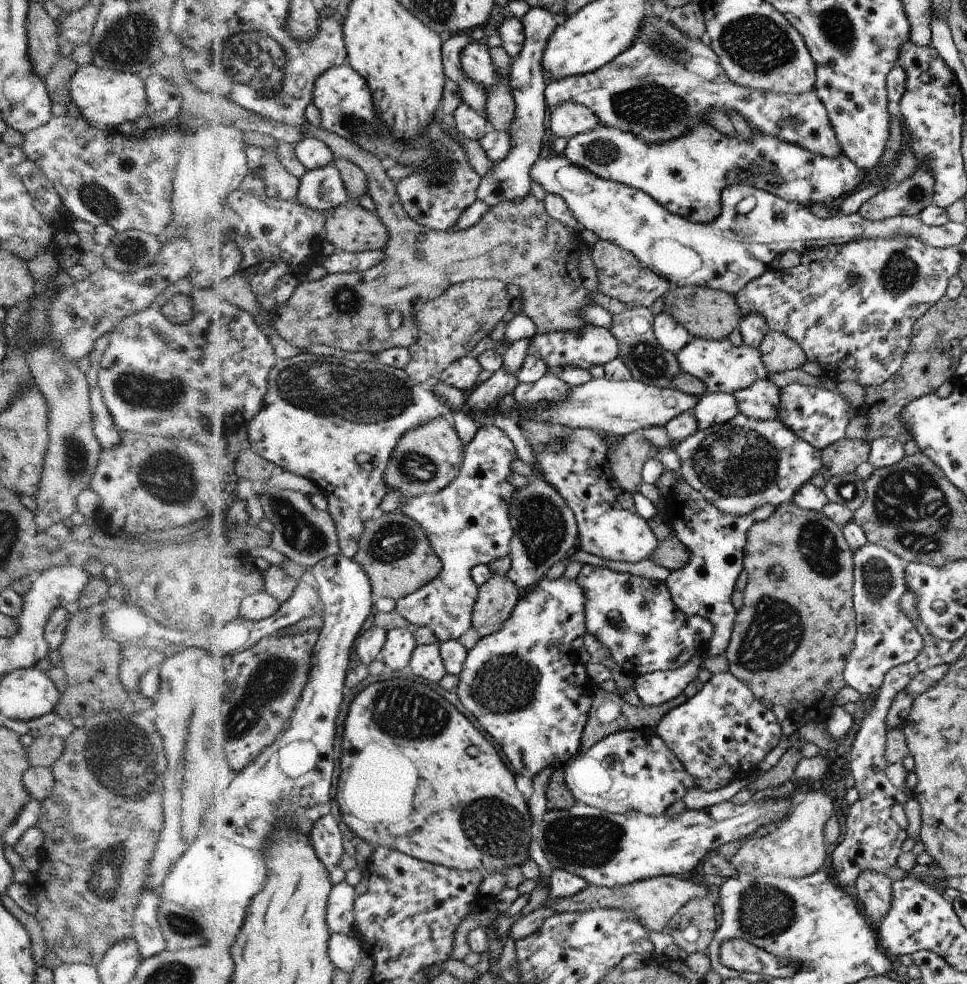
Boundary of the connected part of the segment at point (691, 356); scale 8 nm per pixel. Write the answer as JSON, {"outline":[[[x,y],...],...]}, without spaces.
{"outline":[[[695,337],[682,351],[678,352],[676,360],[681,371],[702,380],[707,393],[712,394],[717,392],[734,394],[738,390],[752,386],[758,380],[766,380],[771,375],[767,368],[764,368],[762,353],[759,348],[733,345],[729,338],[712,340]]]}

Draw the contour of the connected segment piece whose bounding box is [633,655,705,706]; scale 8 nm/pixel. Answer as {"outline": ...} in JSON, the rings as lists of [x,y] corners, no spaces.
{"outline":[[[696,655],[688,660],[683,667],[676,670],[654,671],[634,678],[634,690],[645,706],[660,706],[674,700],[684,692],[684,688],[696,678],[700,660],[705,655]]]}

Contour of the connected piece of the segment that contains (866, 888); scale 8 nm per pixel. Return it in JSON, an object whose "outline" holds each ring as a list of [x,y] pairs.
{"outline":[[[864,872],[852,887],[857,901],[864,905],[864,916],[878,925],[888,914],[892,902],[892,880],[880,872]]]}

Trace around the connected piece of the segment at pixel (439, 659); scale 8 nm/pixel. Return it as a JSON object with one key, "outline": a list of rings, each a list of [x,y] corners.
{"outline":[[[441,642],[420,645],[412,658],[413,674],[423,676],[430,682],[442,682],[448,674],[447,664],[443,657]]]}

